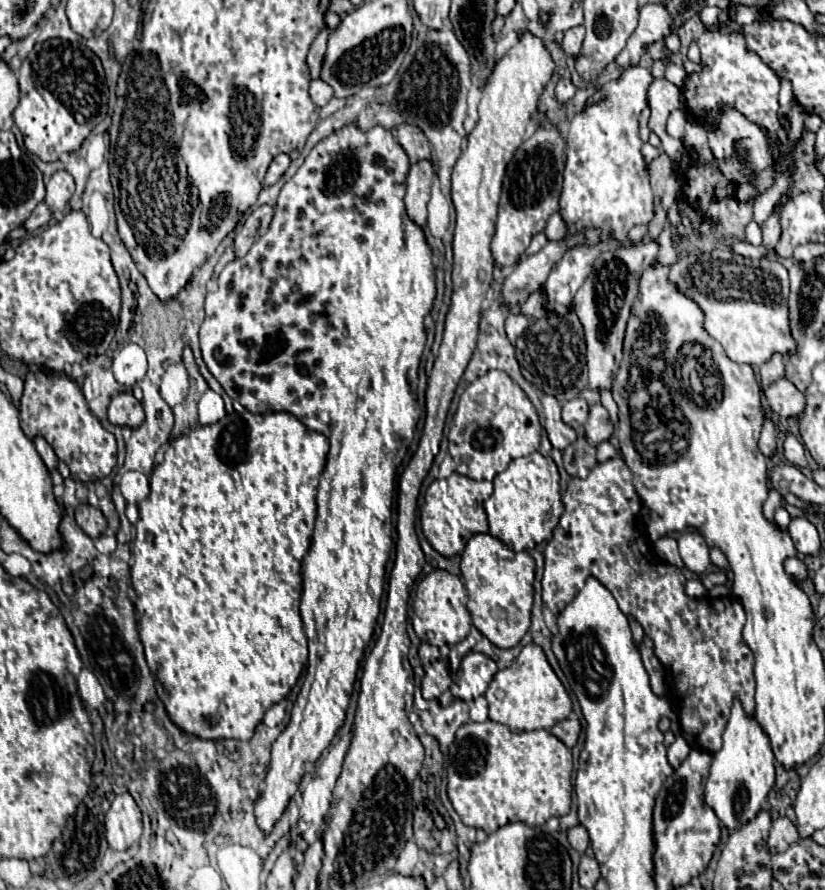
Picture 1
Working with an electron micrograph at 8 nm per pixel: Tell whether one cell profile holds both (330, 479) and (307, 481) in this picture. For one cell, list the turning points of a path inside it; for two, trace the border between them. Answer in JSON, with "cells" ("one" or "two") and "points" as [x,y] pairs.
{"cells":"two","points":[[307,427],[309,430],[324,434],[329,439],[330,444],[325,469],[321,474],[317,488],[317,511],[312,536]]}

